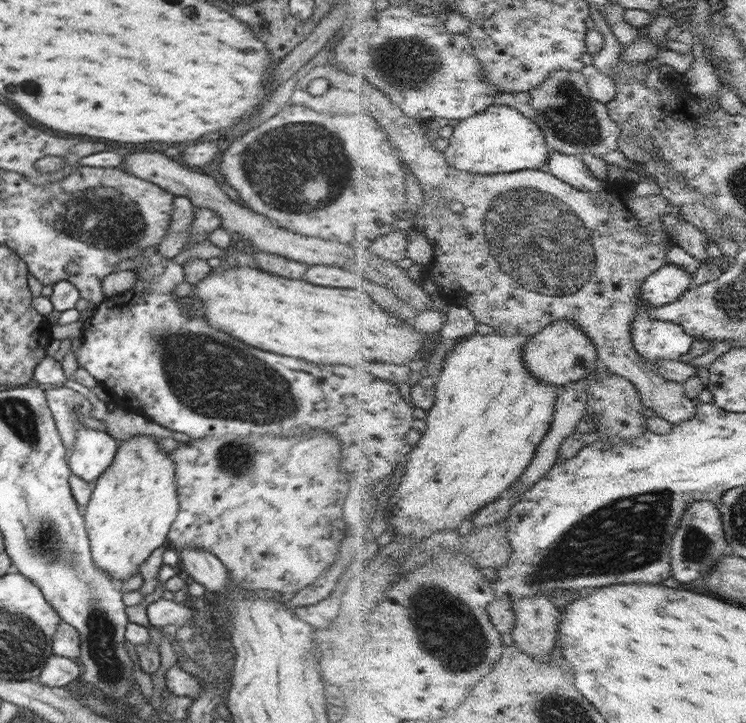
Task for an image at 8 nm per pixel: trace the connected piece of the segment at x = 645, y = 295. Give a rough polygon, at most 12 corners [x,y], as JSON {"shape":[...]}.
{"shape":[[665,264],[643,284],[642,300],[672,304],[694,285],[694,275]]}

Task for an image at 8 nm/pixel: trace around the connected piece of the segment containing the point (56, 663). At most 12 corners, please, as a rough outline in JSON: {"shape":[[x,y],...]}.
{"shape":[[53,654],[37,682],[63,687],[80,676],[82,665]]}

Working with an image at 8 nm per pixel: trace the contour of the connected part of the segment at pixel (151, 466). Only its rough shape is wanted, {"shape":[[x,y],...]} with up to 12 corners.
{"shape":[[152,435],[119,442],[85,529],[123,582],[166,542],[175,462]]}

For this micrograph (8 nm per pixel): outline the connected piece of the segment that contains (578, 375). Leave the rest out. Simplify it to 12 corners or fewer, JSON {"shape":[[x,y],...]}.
{"shape":[[570,319],[532,336],[534,378],[560,388],[602,363],[597,342]]}

